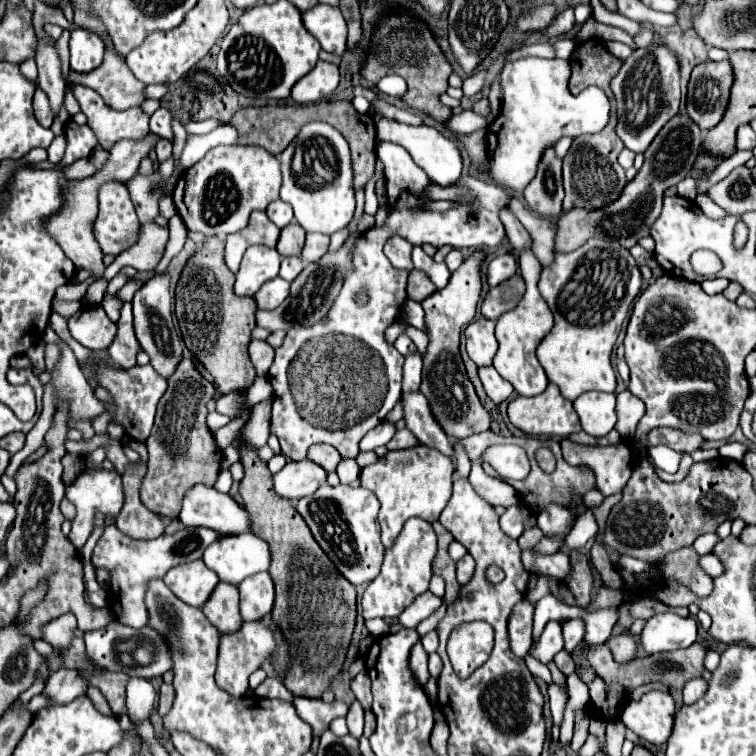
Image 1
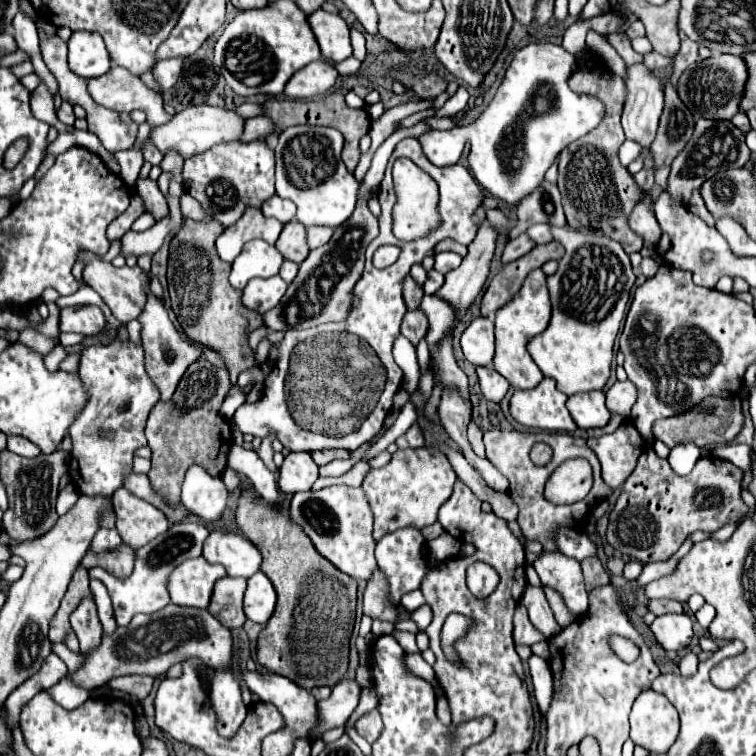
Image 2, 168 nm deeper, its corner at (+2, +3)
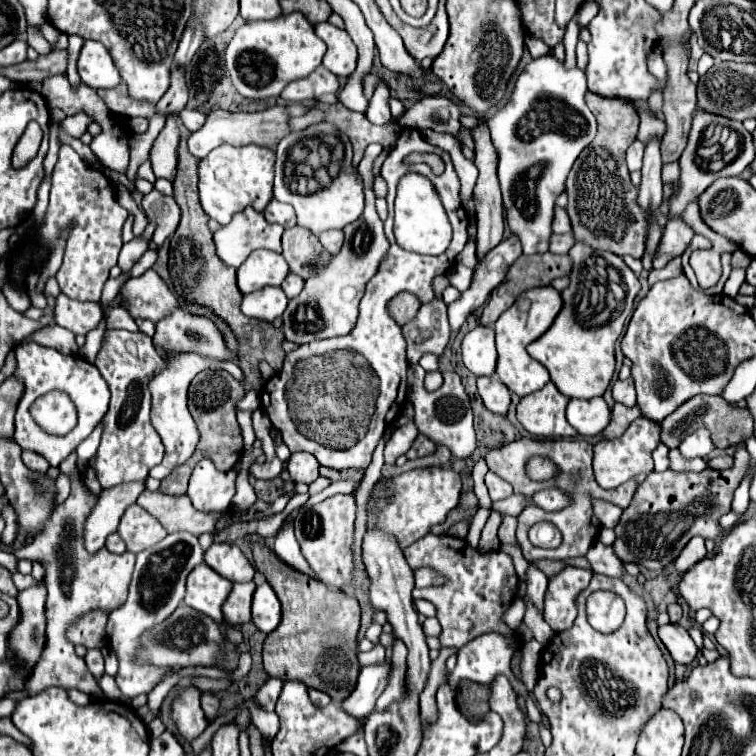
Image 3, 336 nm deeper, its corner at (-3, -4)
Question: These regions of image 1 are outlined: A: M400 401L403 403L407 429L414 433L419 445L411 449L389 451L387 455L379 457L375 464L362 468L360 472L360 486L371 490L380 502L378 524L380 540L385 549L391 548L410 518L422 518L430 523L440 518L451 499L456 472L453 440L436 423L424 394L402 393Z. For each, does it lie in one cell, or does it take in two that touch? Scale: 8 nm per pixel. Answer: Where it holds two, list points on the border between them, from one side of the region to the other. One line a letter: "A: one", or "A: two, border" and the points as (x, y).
A: two, border (419, 443), (435, 447), (453, 459)

